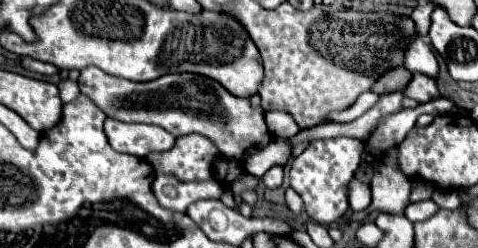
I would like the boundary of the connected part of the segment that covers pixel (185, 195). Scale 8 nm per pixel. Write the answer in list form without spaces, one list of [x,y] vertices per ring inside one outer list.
[[[157,173],[153,181],[153,193],[159,203],[173,211],[187,211],[187,207],[199,199],[219,199],[221,183],[215,179],[205,181],[181,181],[175,175]]]

